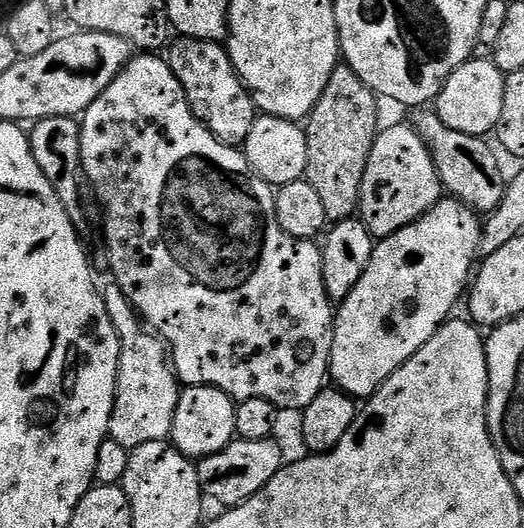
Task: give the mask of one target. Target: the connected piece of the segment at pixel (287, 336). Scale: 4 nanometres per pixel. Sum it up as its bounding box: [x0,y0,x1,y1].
[80,55,336,411]

